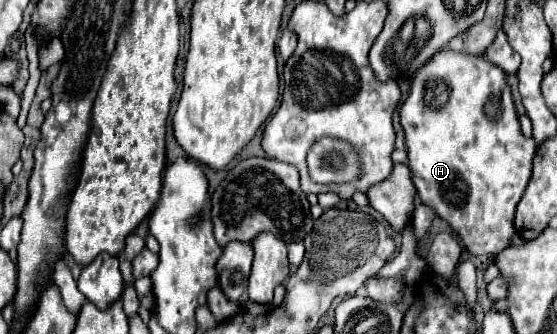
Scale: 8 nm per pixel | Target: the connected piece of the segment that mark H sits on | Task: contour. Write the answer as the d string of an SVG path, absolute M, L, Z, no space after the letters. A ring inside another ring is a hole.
M442 49L438 51L412 79L412 89L410 89L410 95L406 99L406 103L402 105L400 109L400 123L404 127L404 133L406 133L406 149L408 149L408 167L412 171L412 181L414 181L414 187L418 191L418 197L424 205L432 207L436 211L438 217L442 217L444 221L448 221L448 225L460 235L464 247L472 253L472 255L496 255L500 253L506 245L508 245L508 239L516 233L514 229L514 211L516 211L516 205L518 201L522 199L524 195L524 189L530 181L530 175L532 175L532 157L536 153L536 143L534 139L526 139L520 131L520 123L518 123L518 117L516 117L516 109L514 109L514 103L512 103L512 93L510 93L510 87L506 83L506 73L500 71L500 67L492 65L486 61L486 57L474 57L474 55L466 55L466 53L456 53L456 51L450 51L450 49Z

